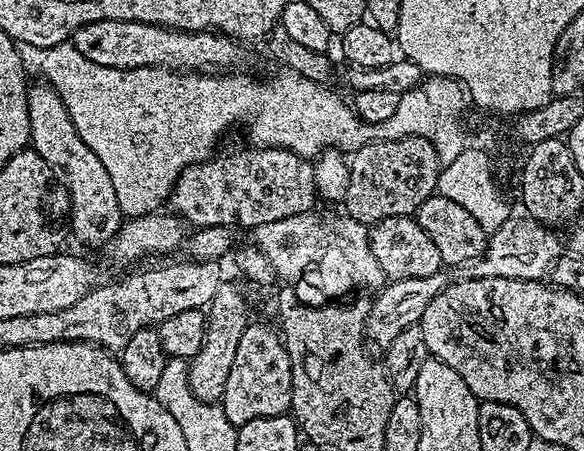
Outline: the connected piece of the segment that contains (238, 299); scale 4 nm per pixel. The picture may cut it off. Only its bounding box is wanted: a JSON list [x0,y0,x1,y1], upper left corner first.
[188,281,250,403]

